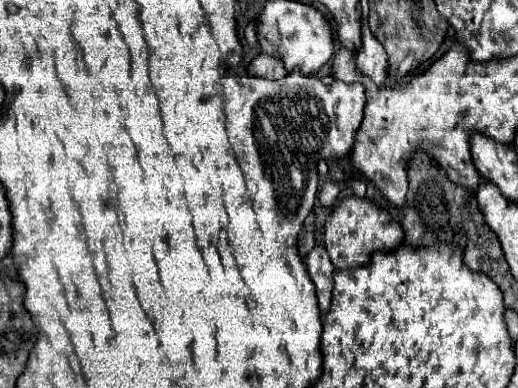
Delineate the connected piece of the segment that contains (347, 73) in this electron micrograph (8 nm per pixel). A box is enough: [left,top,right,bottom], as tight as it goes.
[333,49,355,81]

